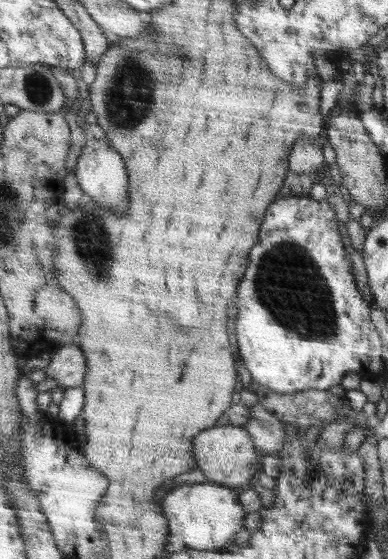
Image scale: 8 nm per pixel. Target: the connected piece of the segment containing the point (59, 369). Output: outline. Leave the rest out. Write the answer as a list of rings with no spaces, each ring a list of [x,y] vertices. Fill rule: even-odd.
[[[79,340],[63,346],[53,357],[47,367],[50,379],[59,381],[63,387],[80,387],[85,385],[89,370],[89,359]]]

